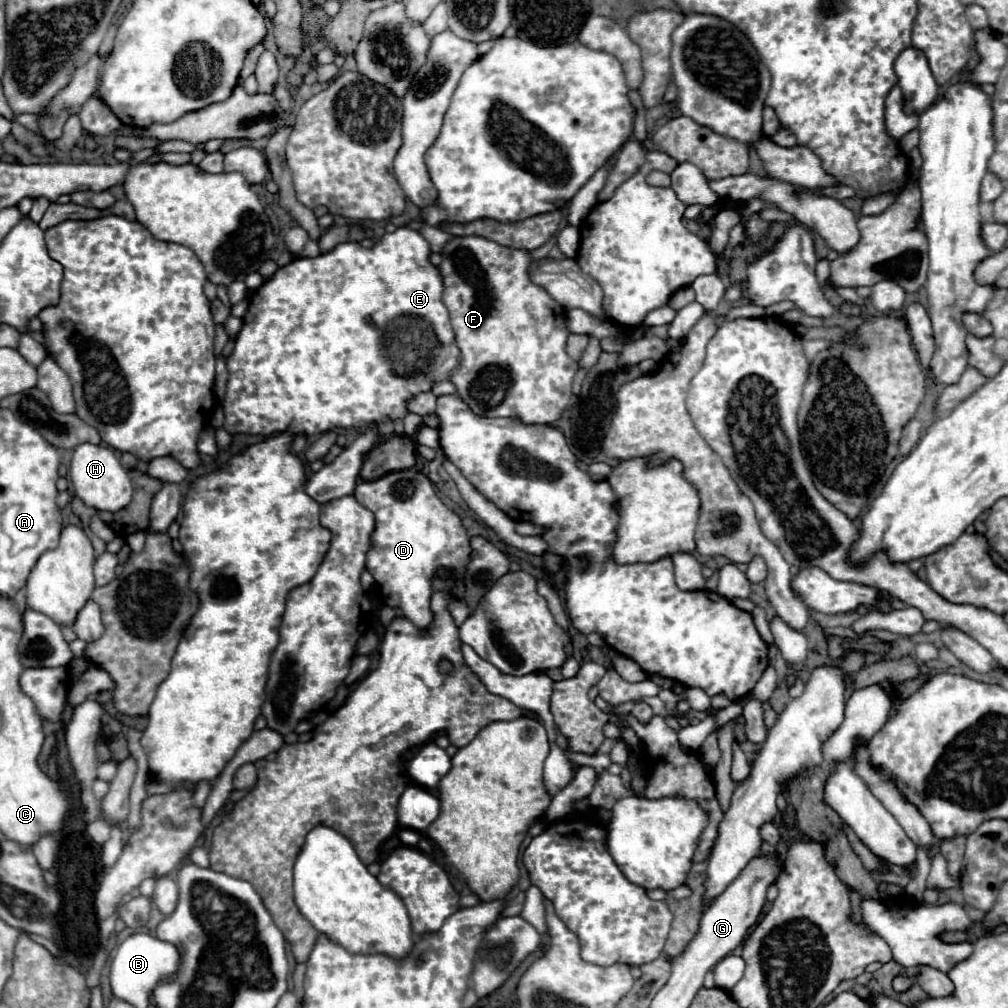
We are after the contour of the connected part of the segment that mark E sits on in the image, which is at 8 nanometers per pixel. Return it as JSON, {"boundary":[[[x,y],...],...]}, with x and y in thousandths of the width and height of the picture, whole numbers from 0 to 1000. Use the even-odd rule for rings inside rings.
{"boundary":[[[398,224],[398,226],[394,226],[392,230],[380,232],[380,236],[378,236],[370,246],[360,246],[356,240],[340,240],[340,242],[336,242],[334,246],[330,246],[328,250],[324,250],[324,252],[316,252],[314,256],[293,256],[289,262],[277,266],[269,278],[263,278],[261,284],[255,286],[253,292],[249,294],[247,308],[245,308],[245,312],[243,312],[243,315],[241,315],[241,325],[239,325],[239,329],[237,329],[235,335],[233,335],[231,351],[225,355],[227,377],[225,377],[223,397],[221,397],[221,409],[223,409],[223,421],[221,421],[221,425],[223,425],[227,431],[259,431],[259,433],[269,433],[269,431],[275,431],[275,429],[281,429],[281,427],[289,427],[289,429],[293,429],[293,431],[303,429],[303,431],[307,431],[307,433],[314,433],[314,431],[320,431],[320,429],[332,427],[332,425],[338,425],[338,427],[346,427],[346,425],[364,425],[364,423],[376,421],[376,419],[380,419],[380,417],[384,417],[384,415],[388,415],[388,417],[400,415],[400,413],[404,411],[404,405],[402,405],[402,403],[404,403],[404,397],[406,397],[410,391],[428,387],[430,379],[434,379],[434,377],[443,377],[443,373],[447,371],[447,367],[455,361],[455,345],[453,345],[453,341],[451,341],[451,331],[449,331],[449,325],[447,325],[447,321],[445,321],[445,310],[443,310],[441,302],[438,300],[438,292],[439,292],[439,280],[438,280],[436,268],[426,260],[426,242],[422,240],[422,236],[420,236],[414,228],[410,228],[410,226],[406,226],[406,224]],[[364,313],[370,315],[372,323],[366,323],[366,321],[362,319]]]}

